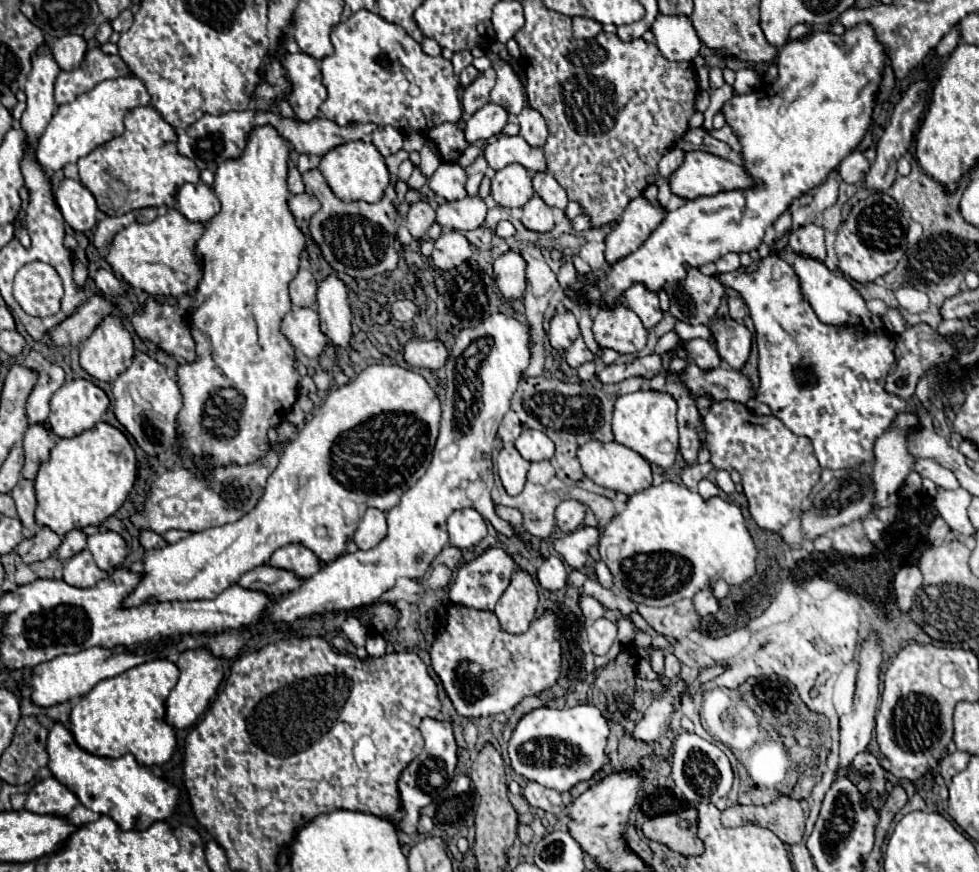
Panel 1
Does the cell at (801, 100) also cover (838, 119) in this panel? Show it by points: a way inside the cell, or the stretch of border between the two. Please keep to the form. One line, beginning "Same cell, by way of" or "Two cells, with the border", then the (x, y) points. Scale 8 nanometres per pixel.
Same cell, by way of (818, 113)

